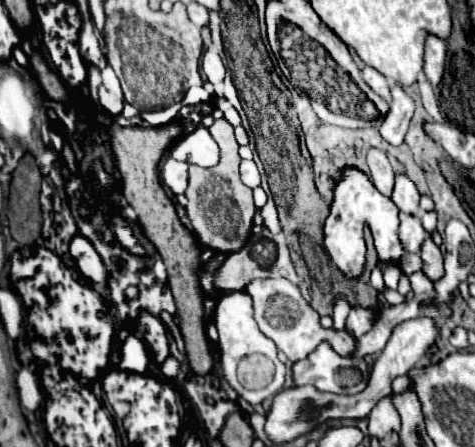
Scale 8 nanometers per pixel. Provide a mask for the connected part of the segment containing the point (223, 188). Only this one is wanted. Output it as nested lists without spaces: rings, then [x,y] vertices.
[[[216,119],[214,125],[210,127],[212,137],[216,139],[218,147],[222,149],[220,163],[212,169],[202,169],[202,167],[190,167],[190,179],[188,179],[188,189],[186,189],[186,215],[190,219],[192,231],[198,237],[200,245],[214,249],[222,255],[238,253],[238,249],[246,247],[252,235],[252,219],[256,215],[256,205],[252,199],[252,189],[246,187],[240,181],[238,173],[238,141],[234,137],[234,127],[226,119]]]

